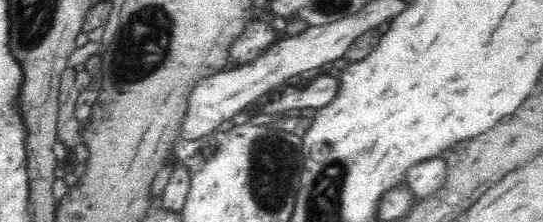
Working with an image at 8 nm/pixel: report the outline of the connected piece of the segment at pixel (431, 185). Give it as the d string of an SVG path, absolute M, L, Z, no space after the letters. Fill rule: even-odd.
M443 158L421 162L409 168L406 173L406 183L411 187L415 202L419 203L430 193L445 185L447 168Z

